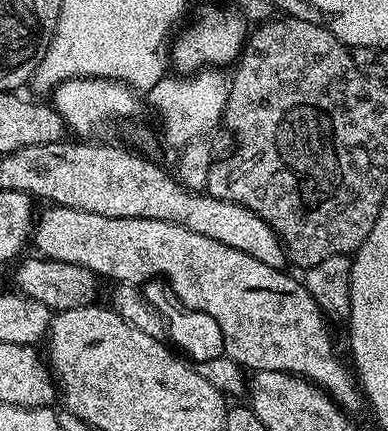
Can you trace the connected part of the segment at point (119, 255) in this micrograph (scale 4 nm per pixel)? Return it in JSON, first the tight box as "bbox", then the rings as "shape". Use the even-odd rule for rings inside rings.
{"bbox":[32,206,364,414],"shape":[[[57,206],[43,208],[46,209],[43,212],[41,209],[32,233],[33,247],[38,247],[35,248],[37,255],[56,262],[72,262],[72,266],[84,266],[99,278],[107,276],[110,282],[142,286],[147,281],[163,281],[183,309],[202,311],[219,323],[225,355],[235,360],[243,370],[303,376],[326,391],[343,412],[354,414],[358,407],[363,407],[364,393],[355,373],[347,365],[346,369],[341,358],[334,353],[334,344],[326,329],[327,317],[322,315],[299,277],[297,280],[289,276],[289,271],[264,266],[264,262],[256,262],[256,258],[248,258],[248,254],[240,254],[240,250],[224,246],[224,242],[204,238],[204,234],[196,234],[196,230],[188,230],[172,222],[152,218],[104,218],[104,214],[88,214],[84,210]]]}

